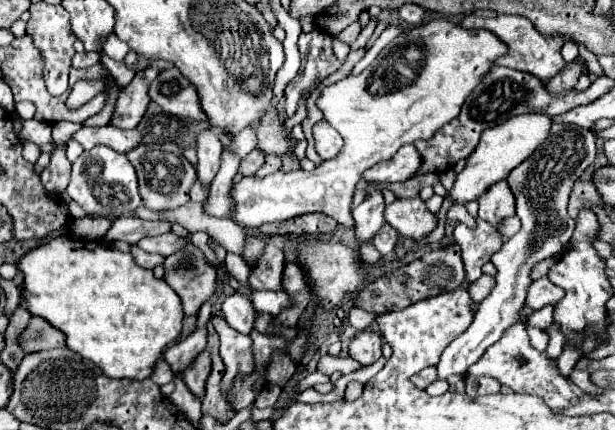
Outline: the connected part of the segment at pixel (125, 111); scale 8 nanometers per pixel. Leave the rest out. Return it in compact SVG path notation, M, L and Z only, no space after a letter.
M146 68L134 76L132 84L126 86L116 102L112 124L118 128L136 128L144 118L150 104L150 82L160 74L158 68Z

